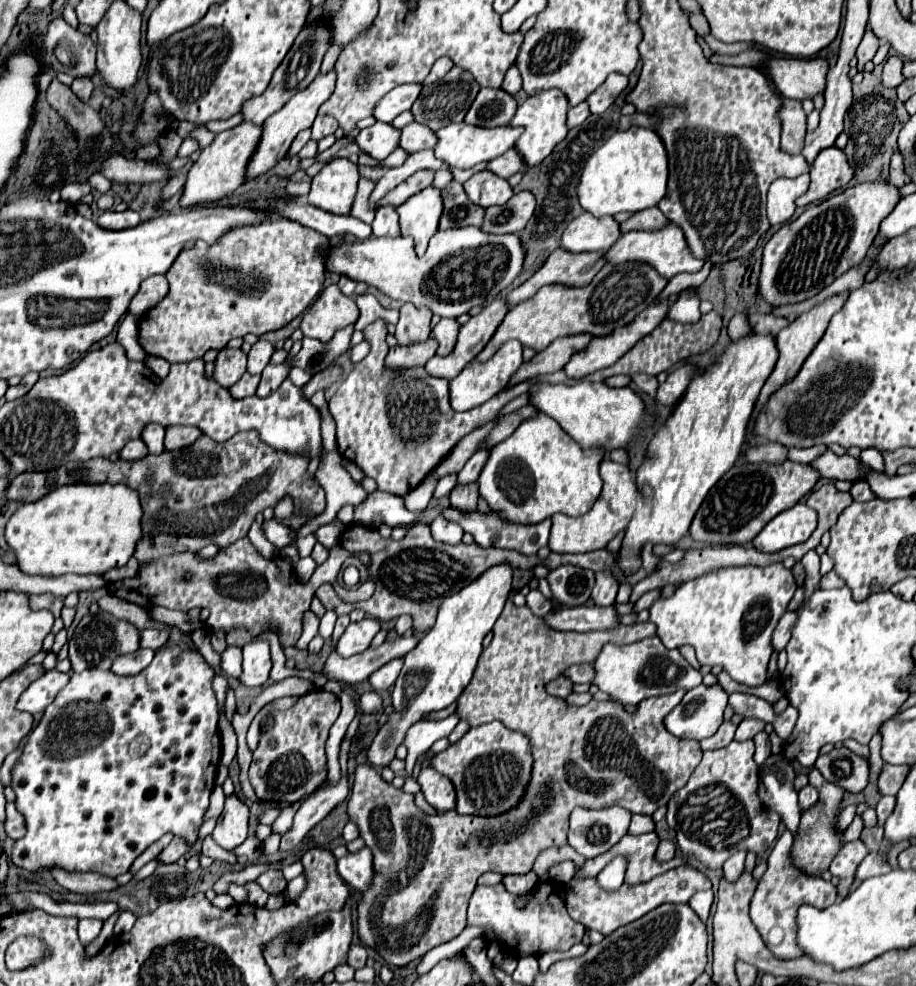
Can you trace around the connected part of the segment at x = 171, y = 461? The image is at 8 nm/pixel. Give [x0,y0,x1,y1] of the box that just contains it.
[6,431,326,563]

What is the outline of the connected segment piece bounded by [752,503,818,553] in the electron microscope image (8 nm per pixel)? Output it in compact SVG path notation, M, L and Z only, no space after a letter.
M798 503L792 509L776 515L754 539L752 545L764 553L776 553L784 547L806 541L816 529L818 515L808 505Z

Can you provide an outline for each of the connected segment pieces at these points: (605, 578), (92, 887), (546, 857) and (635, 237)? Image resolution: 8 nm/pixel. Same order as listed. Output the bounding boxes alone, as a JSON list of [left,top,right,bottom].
[[592,571,618,607],[52,869,118,895],[534,845,586,877],[606,223,704,279]]

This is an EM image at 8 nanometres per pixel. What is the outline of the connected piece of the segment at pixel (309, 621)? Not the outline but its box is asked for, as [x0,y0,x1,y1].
[294,611,318,651]

